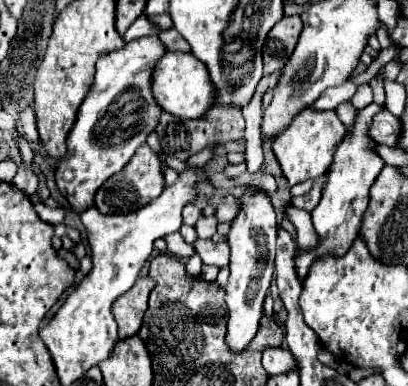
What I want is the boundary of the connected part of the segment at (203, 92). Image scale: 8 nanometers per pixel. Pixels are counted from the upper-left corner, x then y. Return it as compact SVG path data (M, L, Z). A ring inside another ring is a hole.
M167 51L153 69L151 89L157 105L175 117L197 119L199 115L203 115L203 111L207 111L213 105L213 87L207 75L207 67L191 53Z

